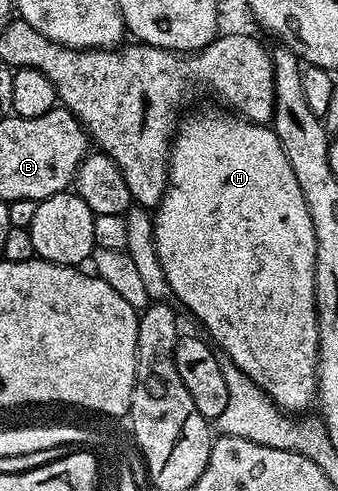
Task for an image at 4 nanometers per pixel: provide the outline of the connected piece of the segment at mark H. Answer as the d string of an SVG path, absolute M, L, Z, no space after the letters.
M227 110L218 111L199 112L196 116L189 117L184 124L182 121L178 125L177 135L171 140L169 183L159 207L153 212L157 258L165 270L165 278L171 287L172 297L176 301L179 299L183 303L182 307L202 322L203 331L213 341L215 348L225 350L225 354L229 354L229 358L238 368L280 408L295 410L291 408L307 408L310 404L312 407L317 400L315 367L319 361L317 310L315 309L317 238L313 218L309 218L305 194L301 194L301 186L297 186L293 166L289 166L289 158L285 158L285 150L281 150L281 142L277 138L274 127L254 124L252 120L244 120Z

